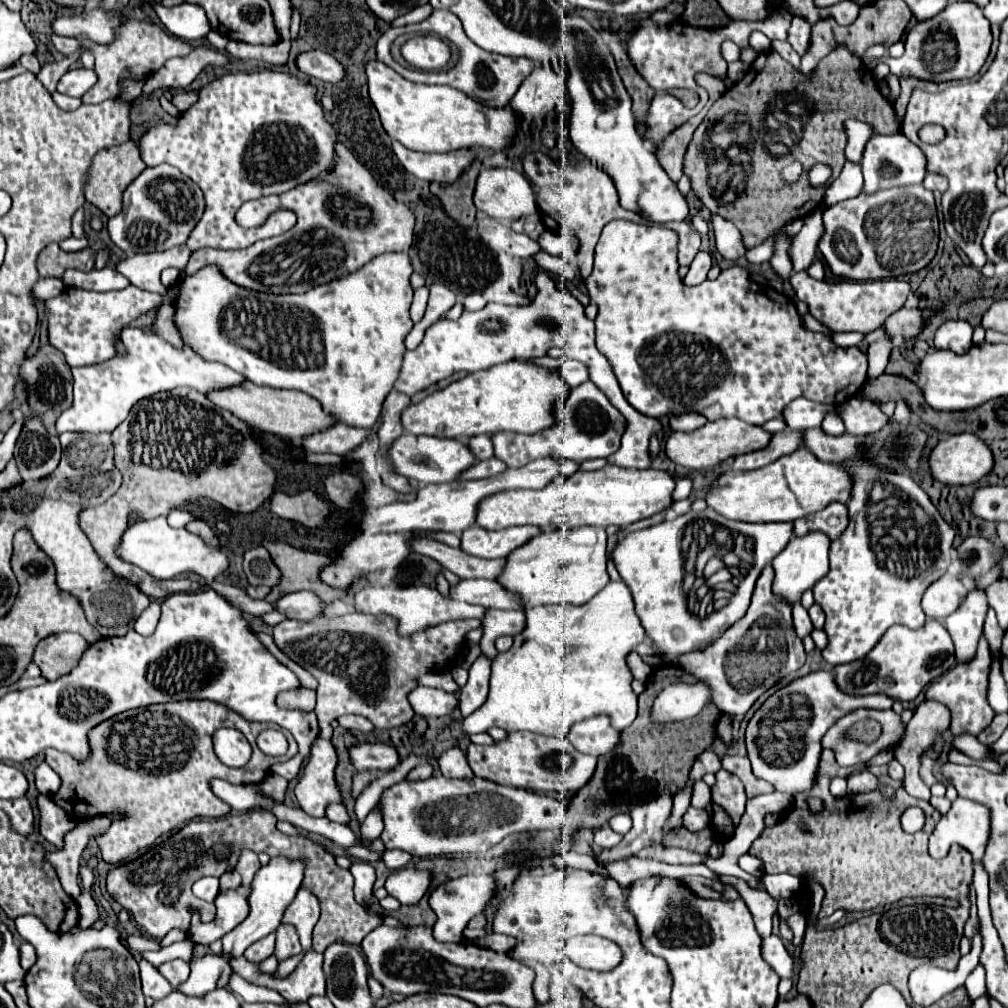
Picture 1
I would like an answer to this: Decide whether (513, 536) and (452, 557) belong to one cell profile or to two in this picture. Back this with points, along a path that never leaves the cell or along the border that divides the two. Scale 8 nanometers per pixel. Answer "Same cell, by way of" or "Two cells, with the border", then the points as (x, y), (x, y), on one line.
Two cells, with the border (460, 548), (461, 550), (464, 550), (467, 554), (479, 558), (505, 559)

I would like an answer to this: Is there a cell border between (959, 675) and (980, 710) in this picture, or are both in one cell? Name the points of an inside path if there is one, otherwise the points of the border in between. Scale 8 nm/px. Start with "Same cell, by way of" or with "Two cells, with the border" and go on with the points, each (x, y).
Same cell, by way of (970, 694)

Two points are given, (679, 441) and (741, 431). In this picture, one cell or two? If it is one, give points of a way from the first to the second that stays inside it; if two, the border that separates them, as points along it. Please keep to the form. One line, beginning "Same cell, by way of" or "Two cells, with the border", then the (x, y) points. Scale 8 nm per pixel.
Same cell, by way of (710, 440)

